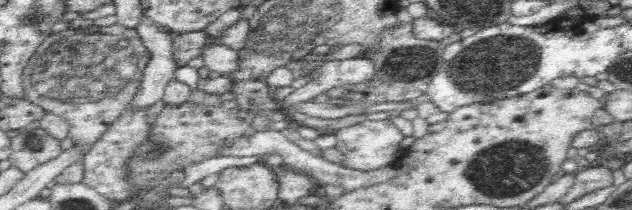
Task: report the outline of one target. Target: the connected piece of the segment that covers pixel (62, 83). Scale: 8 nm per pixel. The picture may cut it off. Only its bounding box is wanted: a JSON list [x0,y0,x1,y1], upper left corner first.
[23,24,149,154]

